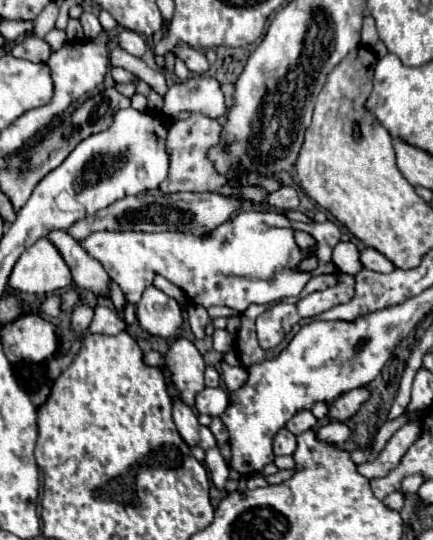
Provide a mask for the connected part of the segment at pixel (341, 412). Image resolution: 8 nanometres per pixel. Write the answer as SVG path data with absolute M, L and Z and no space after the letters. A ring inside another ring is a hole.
M359 387L359 389L339 395L329 405L329 417L337 419L337 421L345 421L345 419L353 417L359 411L359 407L367 401L367 397L371 397L371 389L367 389L367 387Z

